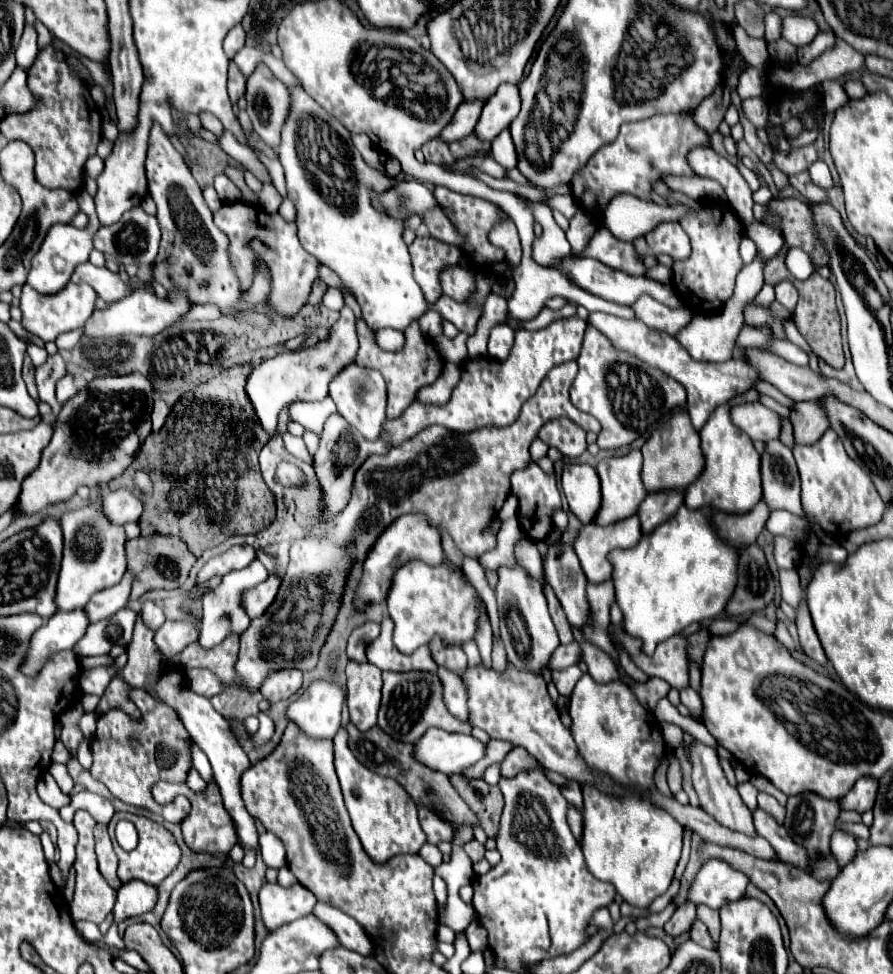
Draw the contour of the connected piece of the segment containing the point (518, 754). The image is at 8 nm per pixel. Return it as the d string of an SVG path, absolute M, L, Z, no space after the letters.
M515 747L501 763L501 777L515 777L523 769L539 767L535 757L531 757L523 747Z

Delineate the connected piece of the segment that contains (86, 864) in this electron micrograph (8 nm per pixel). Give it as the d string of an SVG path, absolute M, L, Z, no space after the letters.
M77 811L73 825L77 827L77 859L75 859L75 871L77 871L77 883L75 883L75 897L71 901L71 915L75 921L91 921L95 925L101 925L105 917L113 911L117 891L107 883L107 879L99 871L95 853L94 827L95 819L87 811Z

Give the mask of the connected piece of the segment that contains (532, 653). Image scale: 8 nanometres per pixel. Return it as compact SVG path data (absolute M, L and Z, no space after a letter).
M521 565L501 567L497 583L497 605L501 619L501 639L507 651L507 661L515 665L519 671L531 671L535 675L543 675L543 669L549 669L551 653L559 647L559 637L555 625L547 611L547 601L541 589L541 583L529 577Z

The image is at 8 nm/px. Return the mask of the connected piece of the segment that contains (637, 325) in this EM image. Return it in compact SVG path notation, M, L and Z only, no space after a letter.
M591 313L587 323L591 323L603 335L607 335L609 341L617 349L641 357L645 363L649 363L653 367L659 367L669 377L679 381L687 389L687 411L689 411L691 423L693 423L693 427L697 431L705 425L705 421L709 419L709 415L713 413L713 409L717 405L731 401L733 397L753 389L755 383L761 381L757 369L747 361L745 355L735 355L735 357L731 357L729 361L723 361L723 363L699 363L699 361L693 361L687 355L687 351L683 351L683 347L677 343L675 337L671 337L667 333L653 331L647 325L643 325L643 321L639 321L639 319L625 321L625 319L607 315L607 313Z

